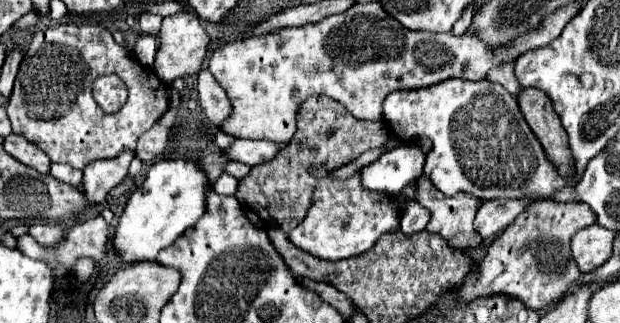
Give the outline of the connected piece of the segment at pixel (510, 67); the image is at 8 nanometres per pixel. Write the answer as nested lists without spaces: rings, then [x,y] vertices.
[[[508,63],[508,65],[502,65],[498,69],[492,69],[488,73],[488,79],[494,81],[494,83],[500,83],[506,91],[510,91],[510,95],[518,97],[520,93],[520,85],[516,81],[516,75],[514,75],[514,63]]]

